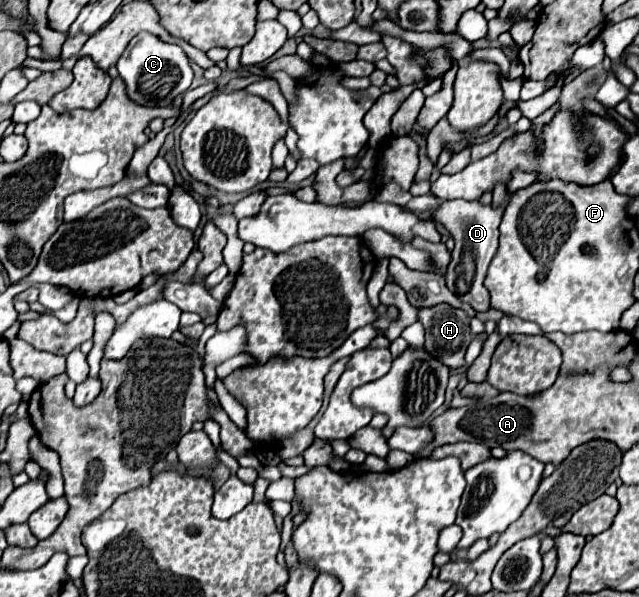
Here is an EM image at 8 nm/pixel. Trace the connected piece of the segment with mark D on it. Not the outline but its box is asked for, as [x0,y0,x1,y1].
[418,200,504,312]

